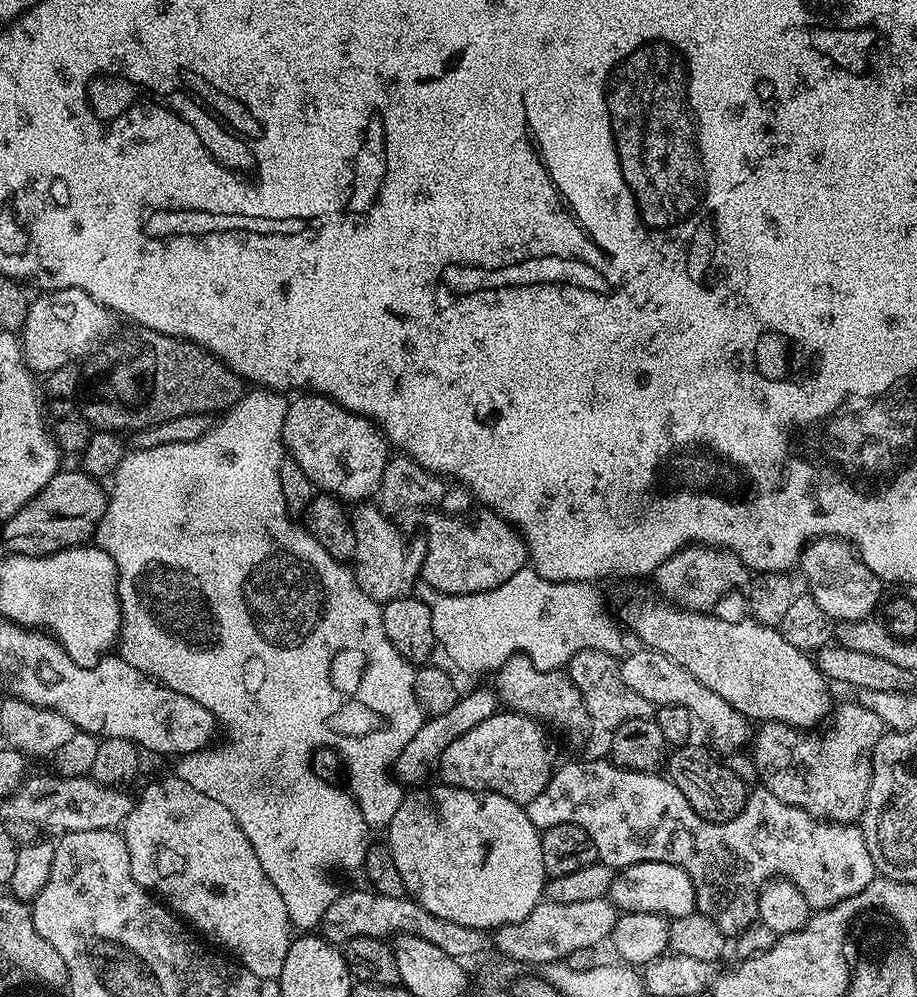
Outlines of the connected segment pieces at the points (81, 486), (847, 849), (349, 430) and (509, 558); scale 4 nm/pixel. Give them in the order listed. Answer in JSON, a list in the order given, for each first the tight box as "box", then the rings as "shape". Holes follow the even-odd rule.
[{"box":[3,470,108,556],"shape":[[[83,470],[57,472],[55,478],[41,490],[26,506],[19,508],[8,520],[3,521],[4,540],[13,544],[15,551],[22,556],[49,556],[67,548],[78,548],[87,545],[96,535],[100,527],[100,519],[106,514],[108,492],[99,479],[87,476]]]},{"box":[526,759,874,938],"shape":[[[603,759],[604,760],[580,760],[577,764],[564,764],[561,768],[559,765],[559,767],[553,771],[552,777],[548,779],[546,790],[542,790],[542,794],[538,794],[538,798],[534,798],[534,802],[530,802],[526,806],[530,822],[534,822],[534,826],[541,830],[549,828],[550,826],[562,826],[563,824],[582,826],[582,830],[586,830],[586,834],[590,834],[590,838],[594,842],[599,863],[610,866],[613,870],[629,868],[638,862],[666,862],[667,864],[673,864],[682,870],[686,870],[686,874],[690,874],[690,878],[694,882],[694,890],[696,891],[696,912],[704,916],[709,916],[728,938],[735,937],[737,934],[753,927],[753,924],[758,918],[757,904],[760,901],[760,892],[770,879],[789,879],[792,884],[798,886],[803,897],[806,898],[808,904],[811,905],[814,910],[831,908],[844,900],[848,900],[850,897],[853,897],[854,894],[858,894],[862,891],[864,887],[874,879],[874,869],[870,852],[866,849],[865,838],[863,834],[860,833],[859,827],[853,826],[852,824],[817,822],[815,819],[808,817],[802,810],[798,810],[794,806],[790,806],[786,802],[774,798],[774,794],[770,794],[770,790],[763,786],[753,787],[751,791],[749,791],[748,801],[742,810],[742,814],[738,814],[730,822],[712,824],[708,820],[703,820],[694,810],[694,806],[690,806],[690,802],[686,802],[682,790],[678,790],[678,786],[674,786],[667,775],[654,772],[631,772],[625,768],[619,768],[618,765],[612,763],[611,759]],[[819,856],[824,856],[824,873],[820,870]]]},{"box":[282,394,390,506],"shape":[[[300,394],[289,403],[286,422],[282,426],[283,451],[302,468],[313,487],[321,493],[336,497],[345,505],[356,506],[368,502],[377,495],[382,482],[383,471],[390,459],[389,441],[383,431],[373,424],[367,416],[346,410],[337,400],[323,394]]]},{"box":[420,510,528,596],"shape":[[[480,510],[473,520],[459,520],[456,516],[436,516],[428,524],[428,545],[424,548],[424,565],[420,572],[423,583],[434,590],[445,592],[451,596],[465,596],[478,594],[486,590],[494,590],[502,586],[514,574],[518,574],[525,567],[528,560],[528,549],[524,547],[524,537],[491,510]]]}]

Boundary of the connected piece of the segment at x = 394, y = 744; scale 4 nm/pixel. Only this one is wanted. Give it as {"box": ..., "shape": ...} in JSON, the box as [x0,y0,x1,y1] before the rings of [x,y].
{"box":[336,712,418,829],"shape":[[[374,712],[372,724],[362,732],[355,732],[350,746],[342,746],[336,751],[344,761],[346,769],[346,784],[356,799],[356,804],[362,810],[362,818],[373,829],[387,829],[388,824],[398,814],[398,806],[405,798],[405,791],[394,775],[394,765],[398,754],[402,754],[402,746],[418,734],[418,730],[410,730],[402,734],[401,728],[395,728],[394,722],[386,722],[386,712]]]}

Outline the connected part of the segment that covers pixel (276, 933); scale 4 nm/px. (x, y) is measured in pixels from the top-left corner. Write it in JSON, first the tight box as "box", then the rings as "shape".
{"box":[122,778,290,981],"shape":[[[183,778],[160,780],[157,784],[150,785],[141,796],[139,794],[135,808],[122,825],[122,835],[130,850],[130,870],[143,888],[159,897],[173,913],[183,917],[193,929],[199,930],[205,937],[213,936],[221,944],[221,946],[219,945],[221,949],[229,948],[229,950],[224,950],[231,953],[251,972],[267,980],[279,981],[282,966],[286,966],[286,954],[290,943],[290,935],[288,936],[290,921],[286,902],[282,902],[282,894],[278,894],[278,890],[274,890],[274,882],[270,882],[270,878],[266,878],[266,870],[262,870],[262,862],[258,862],[258,854],[254,854],[254,846],[250,842],[250,838],[244,833],[242,826],[238,826],[234,814],[230,814],[230,810],[226,810],[226,806],[222,806],[222,802],[214,802],[214,798],[206,798],[206,794],[202,794],[202,790],[194,790],[194,786],[187,784]]]}

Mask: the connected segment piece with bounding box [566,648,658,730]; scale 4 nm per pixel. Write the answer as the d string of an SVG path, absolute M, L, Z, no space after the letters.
M582 650L575 652L566 665L568 677L580 691L584 705L588 710L588 717L593 725L605 730L622 726L622 722L630 722L634 718L651 720L657 715L657 705L650 702L650 698L642 698L635 690L630 690L622 679L620 660L611 652L602 650Z

